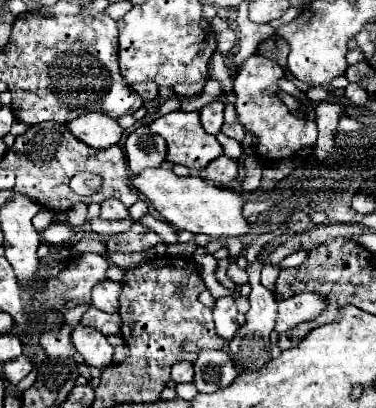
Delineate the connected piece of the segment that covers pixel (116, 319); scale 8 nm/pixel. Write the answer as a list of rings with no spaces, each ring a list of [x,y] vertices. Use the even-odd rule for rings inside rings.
[[[90,307],[82,315],[82,323],[84,325],[94,325],[104,335],[110,335],[110,333],[118,333],[120,331],[120,315],[118,313],[104,313],[104,311],[96,309],[96,307]]]

